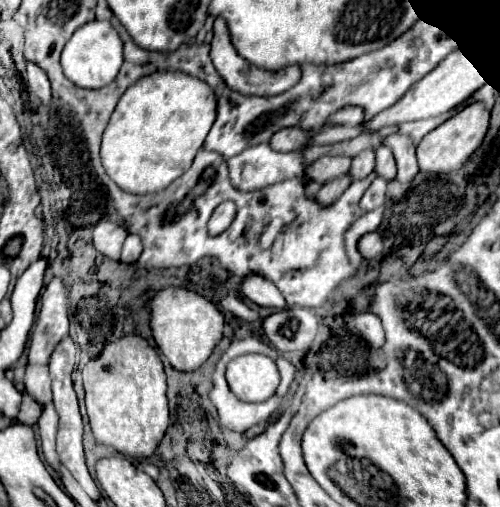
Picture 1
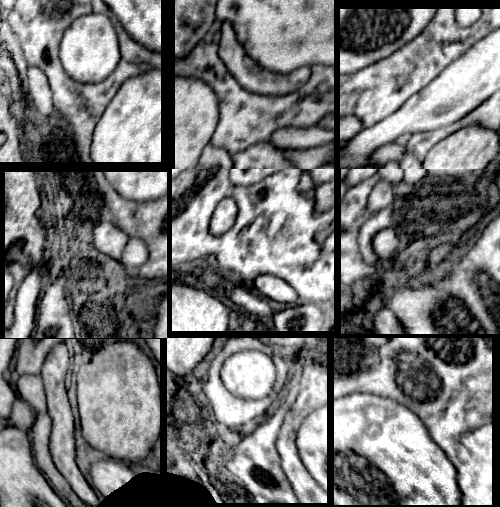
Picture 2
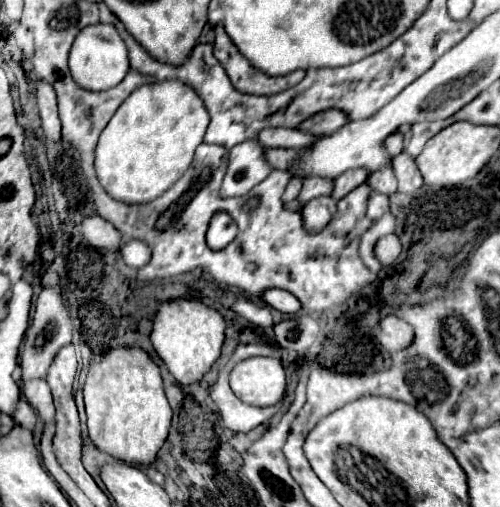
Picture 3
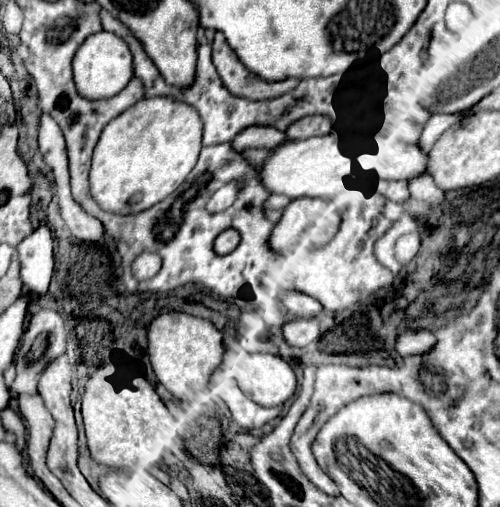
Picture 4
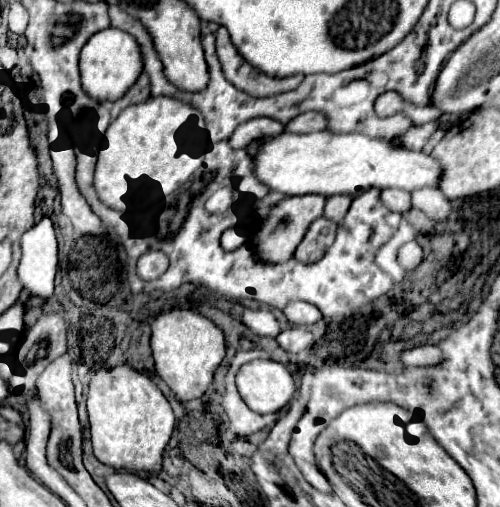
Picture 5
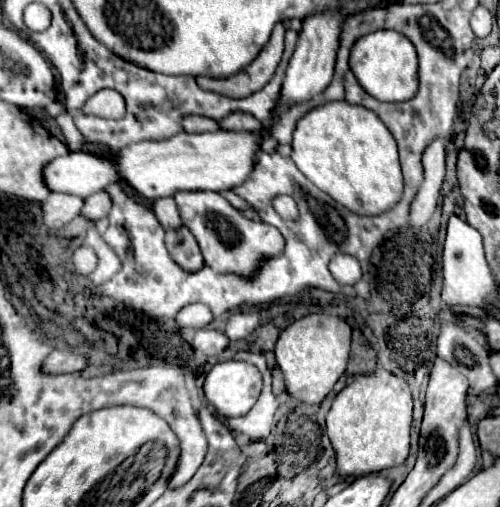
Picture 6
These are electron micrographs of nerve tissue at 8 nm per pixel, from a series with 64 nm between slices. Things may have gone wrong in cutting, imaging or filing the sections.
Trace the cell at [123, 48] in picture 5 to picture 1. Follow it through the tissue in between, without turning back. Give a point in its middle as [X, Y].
[93, 57]

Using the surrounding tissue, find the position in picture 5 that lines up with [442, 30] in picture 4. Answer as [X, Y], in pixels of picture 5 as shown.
[445, 25]

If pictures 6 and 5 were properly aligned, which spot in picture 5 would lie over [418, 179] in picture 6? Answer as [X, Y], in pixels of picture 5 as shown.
[81, 179]

